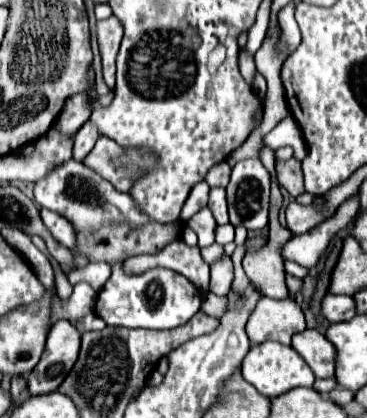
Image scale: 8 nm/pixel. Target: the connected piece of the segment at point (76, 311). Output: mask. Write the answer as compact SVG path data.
M78 283L74 286L70 301L62 302L54 293L51 320L70 319L76 323L80 317L88 315L94 309L96 291L88 283Z

